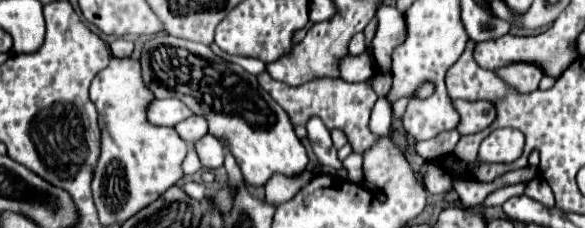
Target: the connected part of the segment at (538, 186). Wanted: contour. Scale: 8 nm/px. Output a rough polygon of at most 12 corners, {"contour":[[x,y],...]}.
{"contour":[[542,176],[530,180],[524,194],[554,206],[550,186]]}

